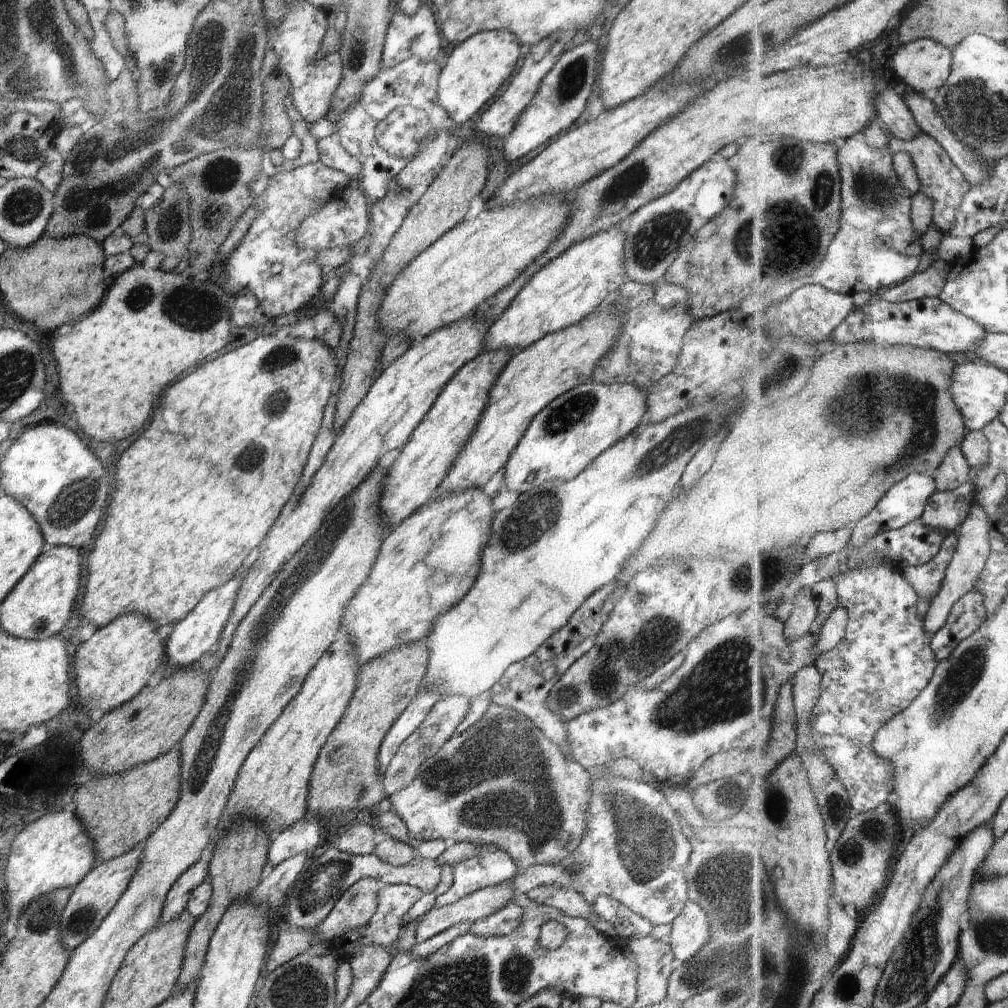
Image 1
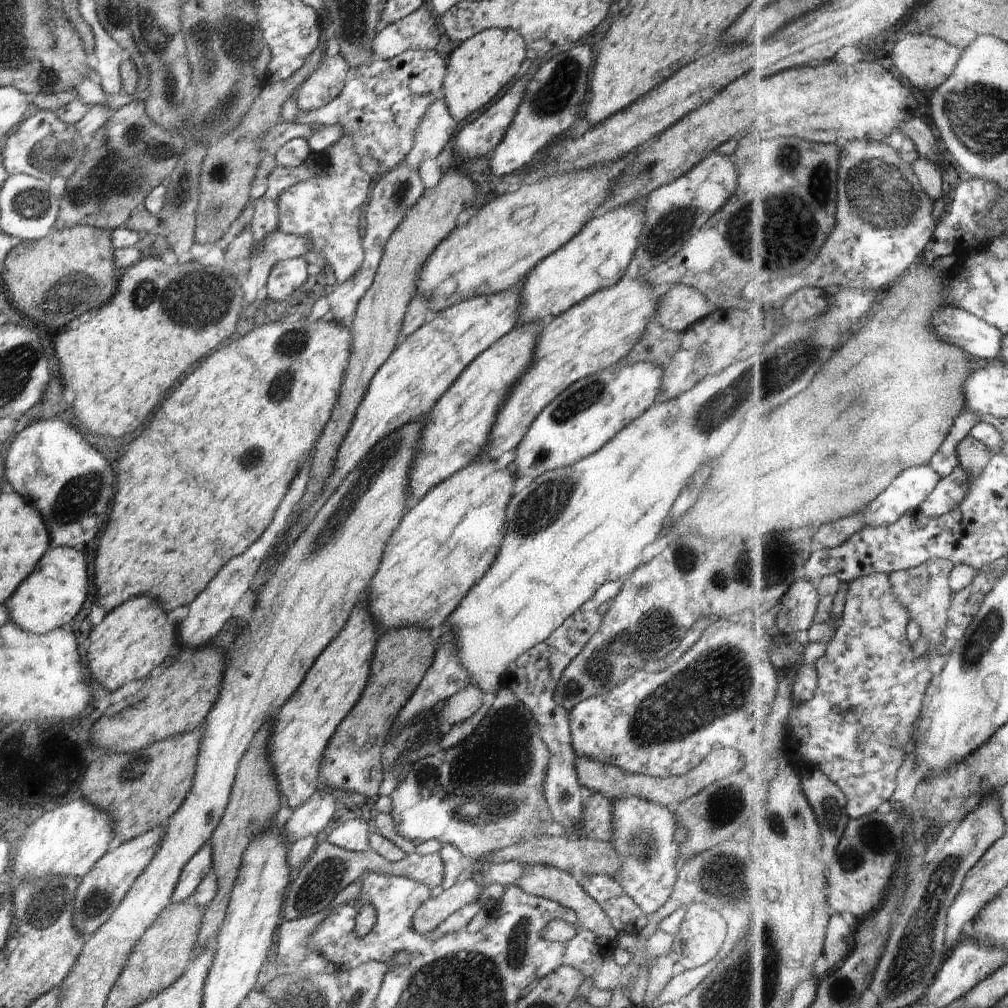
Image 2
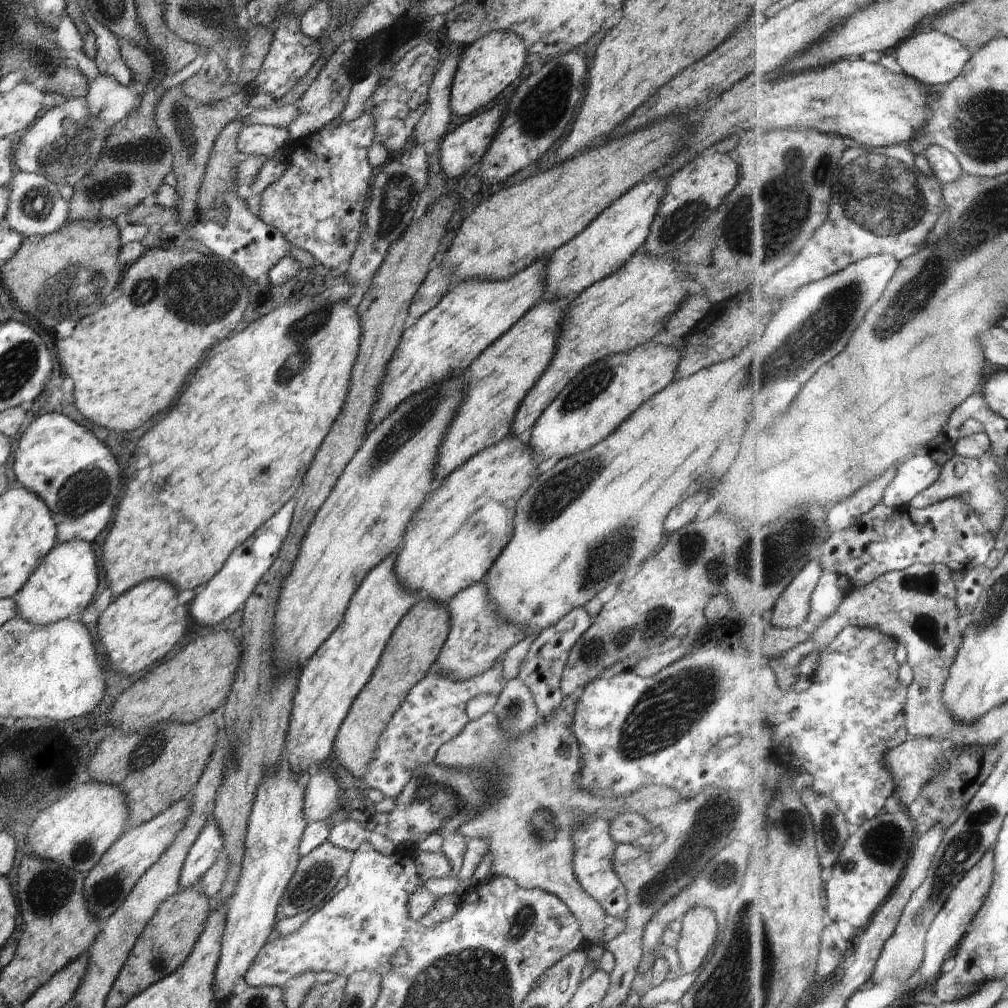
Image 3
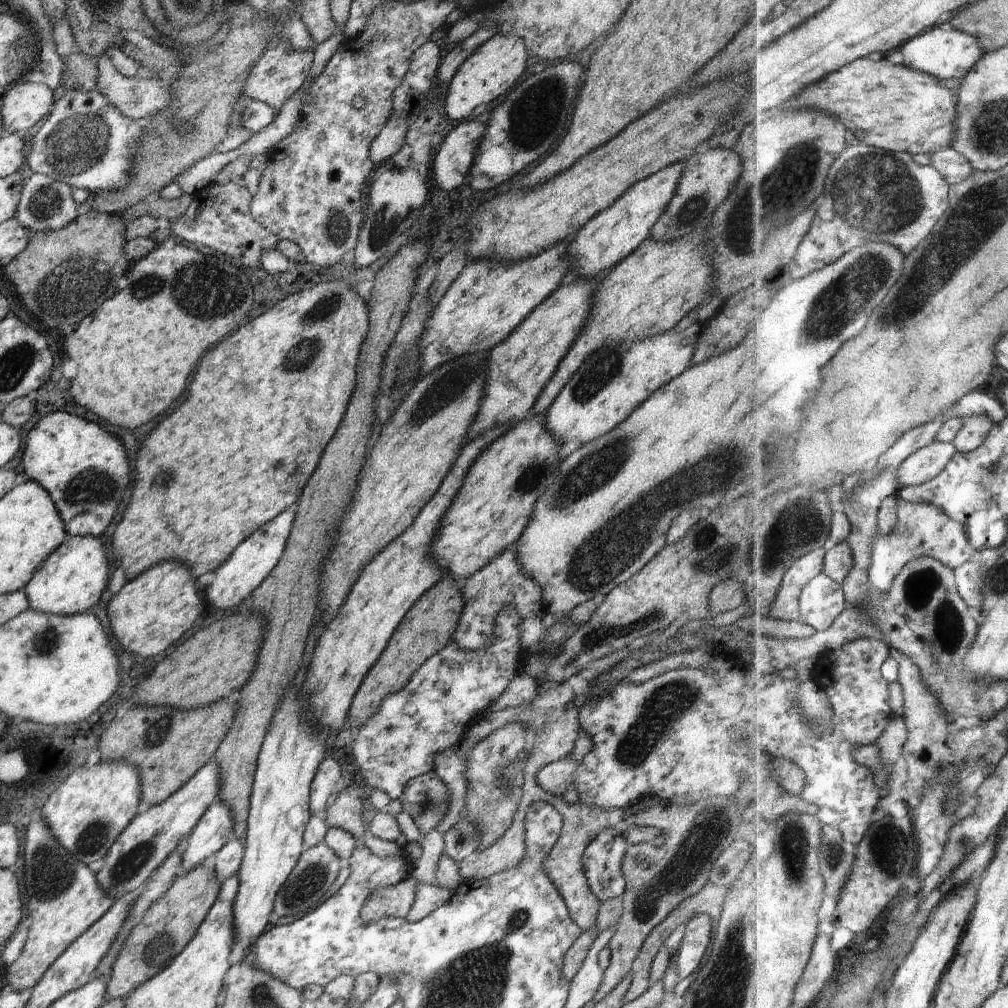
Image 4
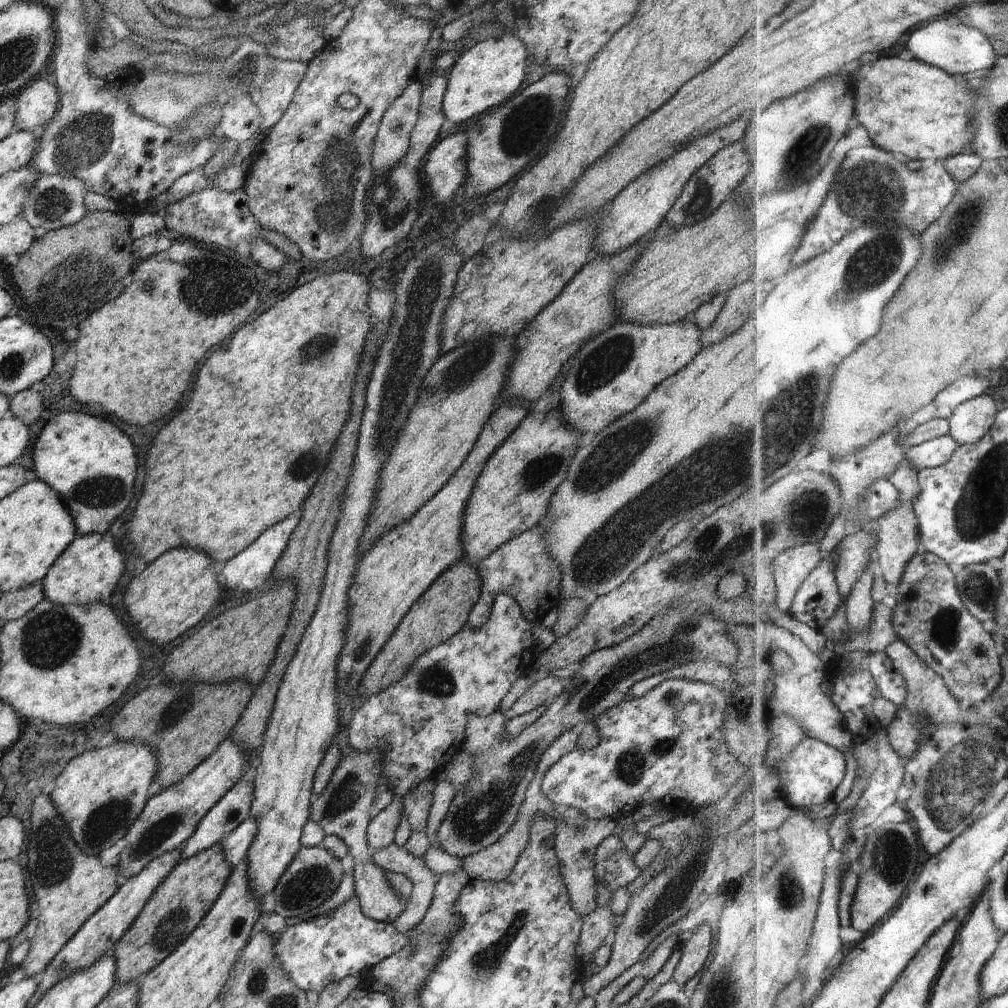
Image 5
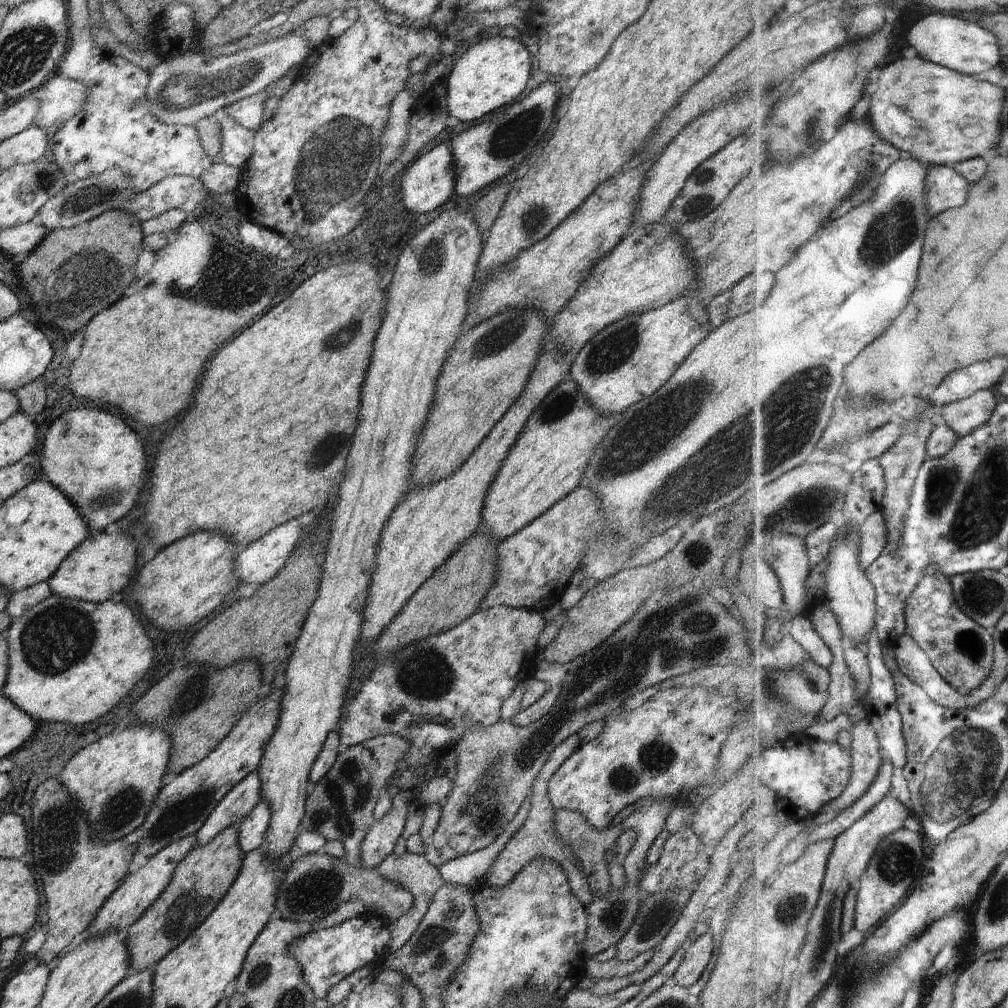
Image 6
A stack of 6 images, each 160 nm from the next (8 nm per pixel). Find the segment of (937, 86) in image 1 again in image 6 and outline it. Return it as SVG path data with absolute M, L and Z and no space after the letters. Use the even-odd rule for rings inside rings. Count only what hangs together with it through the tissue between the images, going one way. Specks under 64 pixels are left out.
M930 14L924 20L919 20L910 30L909 42L922 56L926 56L926 60L972 76L996 68L1004 58L998 38L990 30L982 28L976 22L966 22L964 18L954 18L946 14Z

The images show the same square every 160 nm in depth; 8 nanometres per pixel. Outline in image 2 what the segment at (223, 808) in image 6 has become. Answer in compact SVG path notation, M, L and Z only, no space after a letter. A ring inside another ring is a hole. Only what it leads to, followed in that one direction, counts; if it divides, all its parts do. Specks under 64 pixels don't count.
M211 844L204 845L181 870L178 882L175 884L171 904L187 902L202 879L213 868Z

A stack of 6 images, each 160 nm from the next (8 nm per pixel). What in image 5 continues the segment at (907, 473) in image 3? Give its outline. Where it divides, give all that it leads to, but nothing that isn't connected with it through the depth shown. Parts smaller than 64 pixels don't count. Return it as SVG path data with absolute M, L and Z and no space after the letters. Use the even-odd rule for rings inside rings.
M950 433L921 445L913 446L906 453L909 461L914 463L919 471L923 471L948 464L959 446L959 442Z

